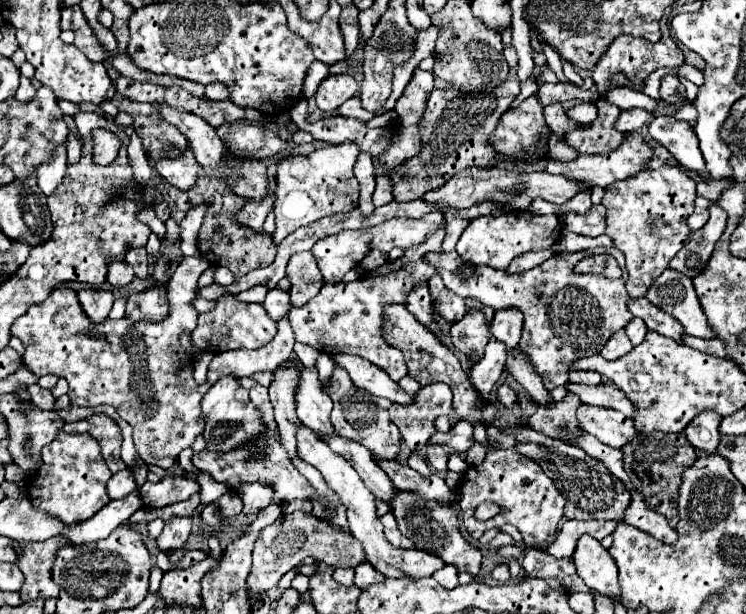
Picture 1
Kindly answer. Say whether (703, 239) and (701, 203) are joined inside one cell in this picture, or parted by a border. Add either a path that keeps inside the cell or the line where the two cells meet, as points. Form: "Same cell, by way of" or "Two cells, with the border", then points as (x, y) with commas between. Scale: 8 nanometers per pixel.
Two cells, with the border (699, 230), (701, 229), (701, 227), (704, 227), (707, 224), (707, 221), (709, 221), (710, 213), (708, 208), (709, 205), (711, 205), (711, 201)

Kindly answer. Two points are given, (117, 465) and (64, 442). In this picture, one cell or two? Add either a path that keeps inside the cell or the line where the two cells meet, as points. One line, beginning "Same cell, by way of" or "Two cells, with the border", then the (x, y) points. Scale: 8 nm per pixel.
Two cells, with the border (63, 430), (65, 433), (87, 433), (87, 435), (96, 439), (109, 469), (114, 474)

